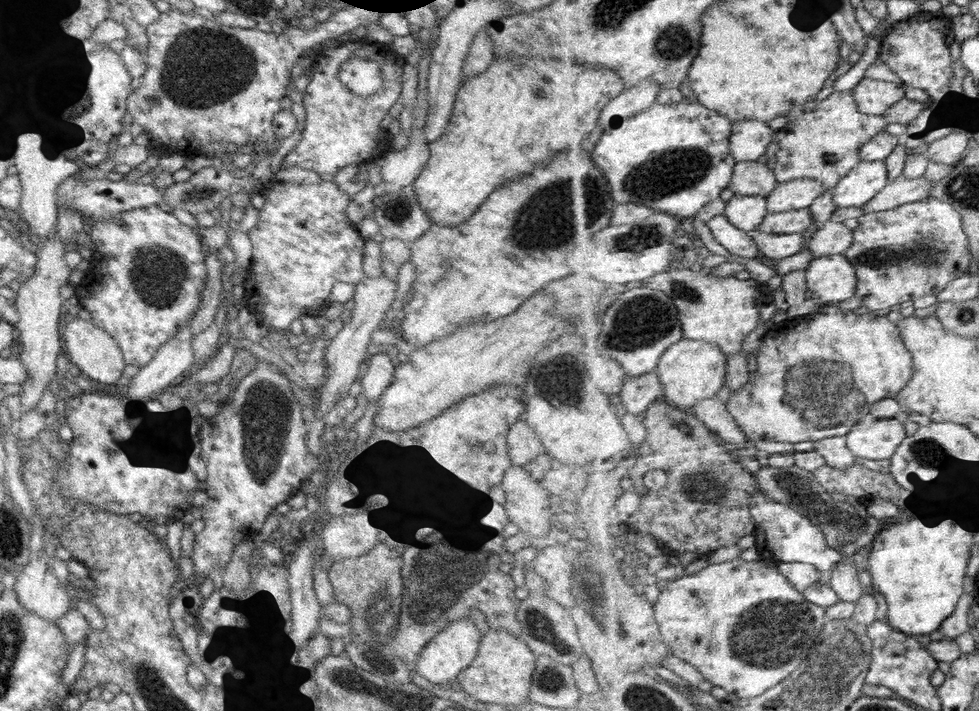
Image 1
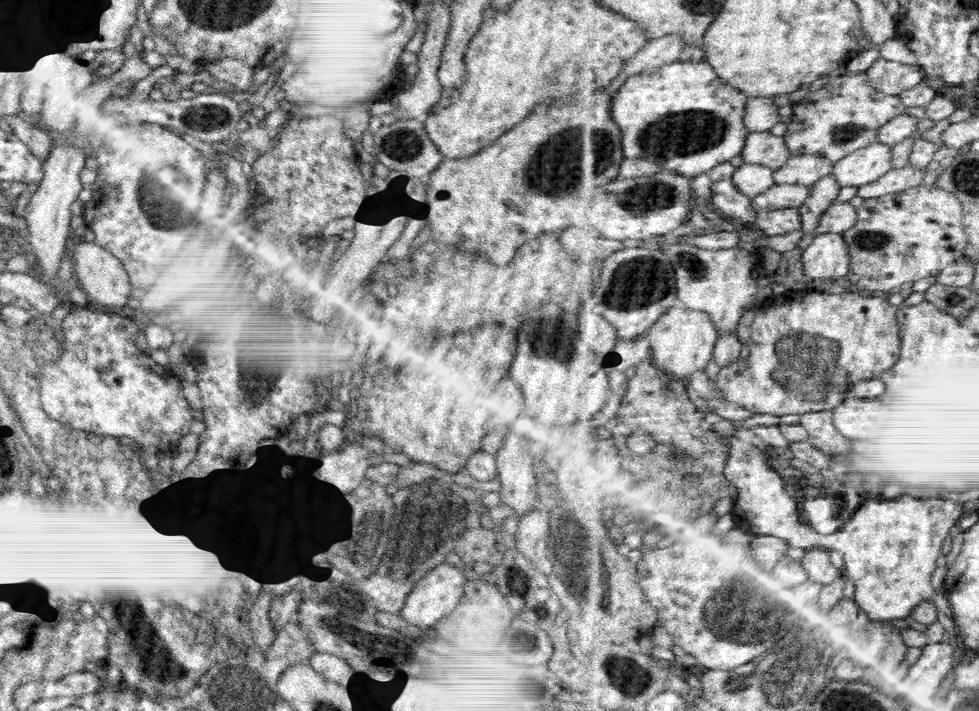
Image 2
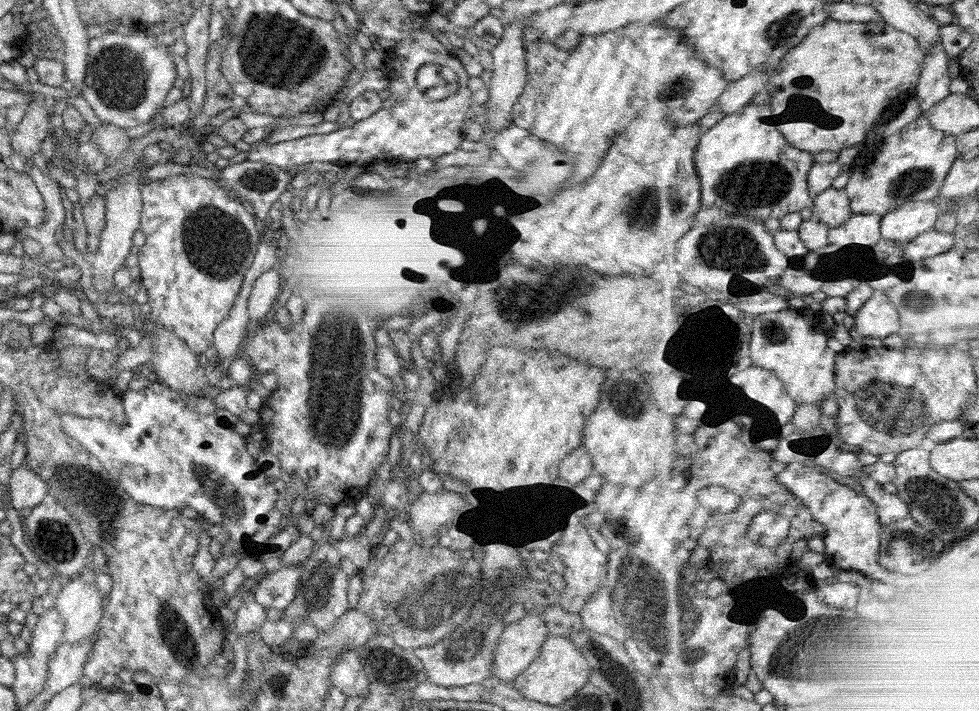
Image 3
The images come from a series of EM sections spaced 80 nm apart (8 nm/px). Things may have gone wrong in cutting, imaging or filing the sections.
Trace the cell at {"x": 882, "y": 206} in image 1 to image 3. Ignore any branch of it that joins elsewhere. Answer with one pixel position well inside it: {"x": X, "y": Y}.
{"x": 933, "y": 244}

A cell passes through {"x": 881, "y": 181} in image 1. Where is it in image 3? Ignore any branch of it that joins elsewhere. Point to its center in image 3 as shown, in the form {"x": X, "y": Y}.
{"x": 910, "y": 221}

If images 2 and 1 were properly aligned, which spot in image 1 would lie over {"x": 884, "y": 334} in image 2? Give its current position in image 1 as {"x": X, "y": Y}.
{"x": 890, "y": 354}

